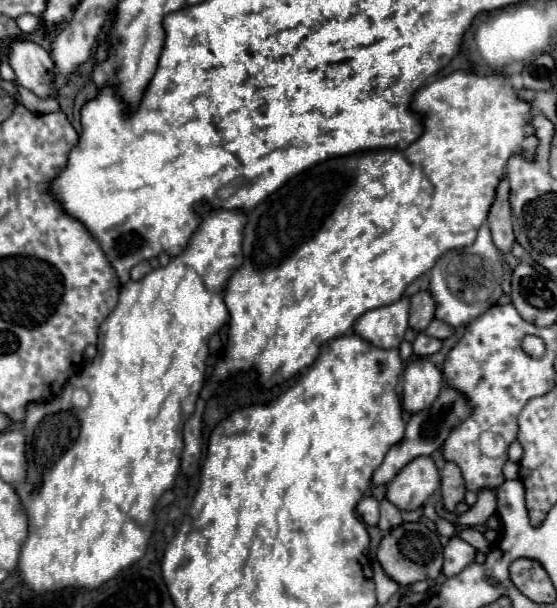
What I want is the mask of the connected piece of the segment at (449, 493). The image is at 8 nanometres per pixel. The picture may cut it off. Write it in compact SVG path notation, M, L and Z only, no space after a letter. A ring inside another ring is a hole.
M445 464L441 470L441 502L447 512L453 512L455 506L465 496L465 484L461 480L461 472L455 464Z

